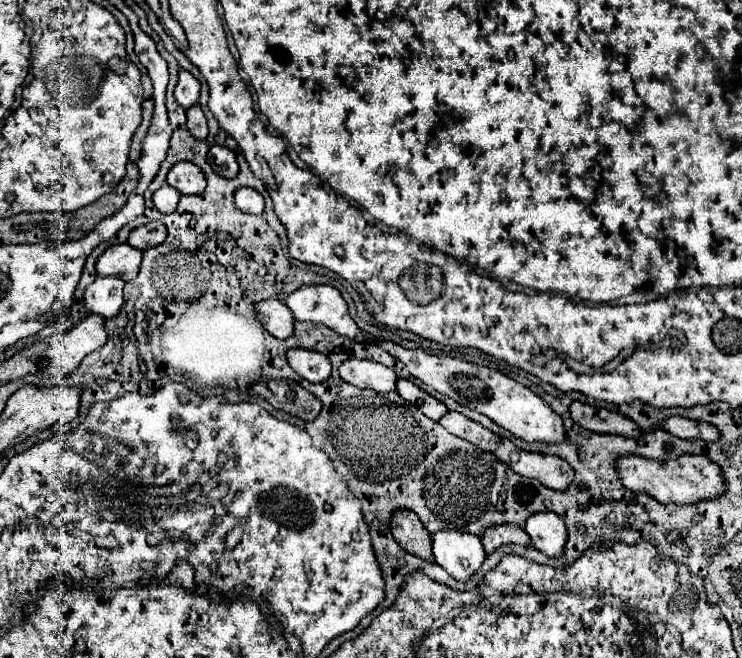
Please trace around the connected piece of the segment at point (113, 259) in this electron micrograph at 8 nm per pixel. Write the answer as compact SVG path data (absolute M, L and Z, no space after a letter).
M116 244L110 246L98 260L96 272L98 276L120 276L124 282L132 280L138 274L142 262L142 250L132 248L130 244Z

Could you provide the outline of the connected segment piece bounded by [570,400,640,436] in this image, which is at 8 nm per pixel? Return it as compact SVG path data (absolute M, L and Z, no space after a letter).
M576 400L570 404L570 416L582 428L598 432L598 434L618 434L618 436L640 434L640 428L636 426L636 422L626 418L624 414L610 412L606 408L594 408Z

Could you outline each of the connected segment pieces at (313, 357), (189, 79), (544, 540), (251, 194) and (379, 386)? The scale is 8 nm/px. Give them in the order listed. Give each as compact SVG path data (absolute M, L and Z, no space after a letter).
M292 348L288 350L288 362L294 372L298 372L308 382L324 382L330 378L332 366L330 360L324 354L318 354L314 350L304 348Z
M180 70L180 78L178 78L178 84L176 84L174 96L176 96L176 100L178 100L180 106L190 108L192 104L198 102L200 82L188 70Z
M536 512L526 518L524 530L528 532L532 544L546 556L560 556L568 540L564 520L554 512Z
M238 188L234 192L234 200L236 200L238 210L242 210L246 214L260 216L264 212L264 198L252 188Z
M358 358L344 360L338 372L340 378L346 380L348 384L354 384L358 388L370 388L374 392L392 392L398 378L392 368L386 368L384 364L378 362L358 360Z

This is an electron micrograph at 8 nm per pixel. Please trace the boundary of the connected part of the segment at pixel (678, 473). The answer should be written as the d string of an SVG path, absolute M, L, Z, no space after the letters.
M628 454L628 456L618 458L616 468L618 468L624 488L632 492L646 492L662 504L668 504L668 502L696 504L704 498L720 496L722 490L726 488L720 466L710 462L706 456L682 454L678 460L648 460L638 454Z

